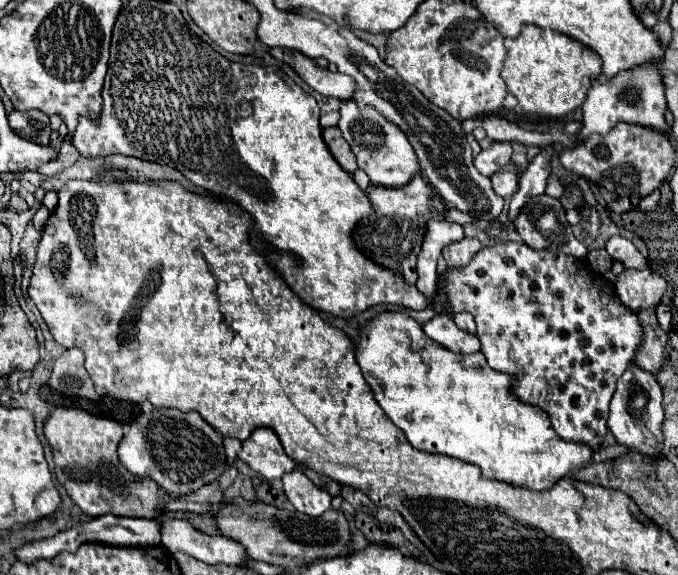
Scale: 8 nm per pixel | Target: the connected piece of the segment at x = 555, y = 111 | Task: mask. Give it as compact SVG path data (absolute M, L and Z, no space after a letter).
M525 24L521 28L521 34L511 40L507 48L507 60L501 72L507 88L519 100L519 106L527 114L537 114L545 118L563 118L563 116L569 116L575 108L579 108L587 98L591 82L599 74L601 74L601 56L597 52L593 54L591 48L587 48L585 44L579 44L579 40L571 40L569 36L555 34L553 30L539 28L535 24Z

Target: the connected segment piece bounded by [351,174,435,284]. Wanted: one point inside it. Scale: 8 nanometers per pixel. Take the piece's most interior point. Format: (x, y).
(392, 235)

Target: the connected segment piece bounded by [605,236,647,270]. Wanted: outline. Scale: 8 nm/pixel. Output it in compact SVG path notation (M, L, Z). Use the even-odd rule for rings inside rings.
M613 236L609 242L607 242L607 254L613 258L613 260L621 260L625 264L625 268L643 268L647 264L647 260L639 254L639 250L627 240L627 238L621 238L621 236Z

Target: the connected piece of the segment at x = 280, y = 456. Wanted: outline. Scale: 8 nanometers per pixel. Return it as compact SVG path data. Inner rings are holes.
M271 428L253 430L253 434L243 442L239 458L265 480L281 478L297 466L295 460L285 456L281 442Z

